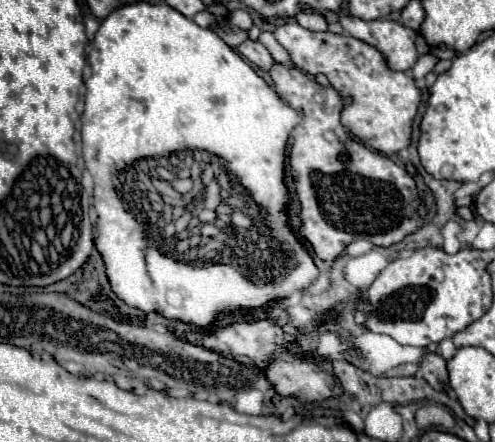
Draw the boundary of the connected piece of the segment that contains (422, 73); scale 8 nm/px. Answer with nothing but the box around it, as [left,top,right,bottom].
[412,53,438,79]

